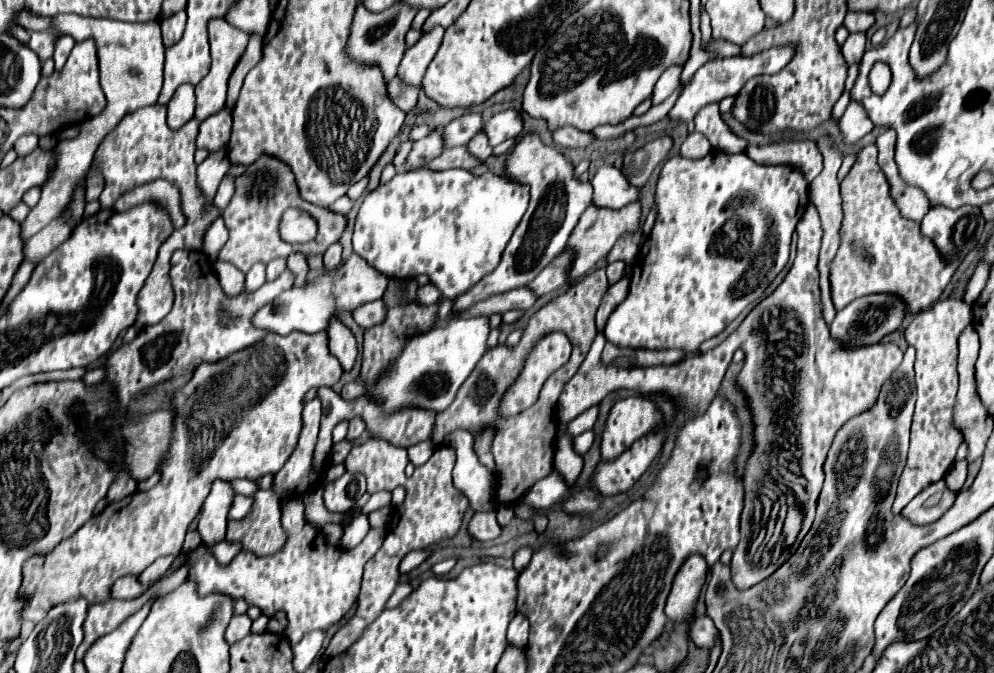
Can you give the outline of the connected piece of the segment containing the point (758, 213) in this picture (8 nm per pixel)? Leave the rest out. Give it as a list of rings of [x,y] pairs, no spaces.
[[[711,152],[703,158],[691,160],[691,158],[669,158],[661,170],[659,182],[657,182],[657,196],[655,196],[655,206],[657,206],[657,218],[655,218],[655,226],[647,238],[647,242],[641,246],[639,254],[635,256],[633,262],[633,272],[631,272],[631,286],[629,286],[629,294],[625,298],[625,302],[621,302],[609,316],[607,320],[607,340],[619,348],[645,348],[645,350],[671,350],[671,348],[679,348],[687,354],[695,354],[699,350],[699,346],[717,336],[719,332],[725,330],[725,326],[729,322],[733,322],[753,300],[757,300],[765,288],[773,282],[773,278],[783,270],[783,266],[789,260],[789,244],[791,244],[791,234],[797,226],[797,222],[801,220],[809,196],[807,196],[807,180],[803,180],[801,172],[795,172],[793,168],[787,166],[761,166],[755,164],[753,160],[749,160],[749,156],[745,152],[741,154],[725,154],[725,152]]]

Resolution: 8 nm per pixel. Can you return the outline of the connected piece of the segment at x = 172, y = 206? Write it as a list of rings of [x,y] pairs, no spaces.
[[[155,180],[155,182],[143,184],[139,188],[125,193],[115,203],[114,210],[116,212],[125,212],[129,208],[145,202],[153,202],[153,204],[163,206],[175,228],[183,224],[183,214],[179,210],[179,190],[173,184],[165,182],[165,180]]]

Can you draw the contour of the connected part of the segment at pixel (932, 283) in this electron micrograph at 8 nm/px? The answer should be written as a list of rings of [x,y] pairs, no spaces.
[[[875,144],[865,146],[857,154],[853,168],[841,182],[841,198],[843,198],[843,224],[841,224],[841,232],[839,232],[841,246],[837,250],[837,256],[831,262],[831,276],[829,276],[835,310],[839,312],[855,298],[861,298],[867,294],[877,294],[877,292],[897,292],[899,296],[903,296],[903,300],[907,300],[909,312],[913,312],[913,314],[935,304],[959,264],[943,262],[935,244],[931,244],[929,238],[919,234],[919,224],[913,220],[907,220],[899,214],[899,210],[889,194],[887,178],[877,164],[877,146]]]

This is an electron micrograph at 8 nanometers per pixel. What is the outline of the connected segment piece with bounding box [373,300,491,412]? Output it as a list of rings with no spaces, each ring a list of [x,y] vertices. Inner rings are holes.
[[[441,300],[441,310],[439,310],[438,317],[439,322],[443,322],[445,326],[437,326],[437,328],[429,330],[427,334],[415,336],[407,344],[407,350],[403,350],[401,358],[391,364],[391,374],[383,376],[377,382],[377,386],[373,388],[373,392],[377,394],[377,400],[385,402],[387,412],[393,412],[393,410],[403,408],[403,406],[421,406],[421,408],[431,408],[431,410],[437,410],[437,412],[449,408],[451,402],[455,400],[455,394],[457,394],[459,386],[467,380],[467,376],[471,374],[475,364],[485,354],[487,336],[489,336],[489,330],[491,330],[489,316],[469,316],[469,318],[465,318],[463,312],[455,310],[453,300]]]

